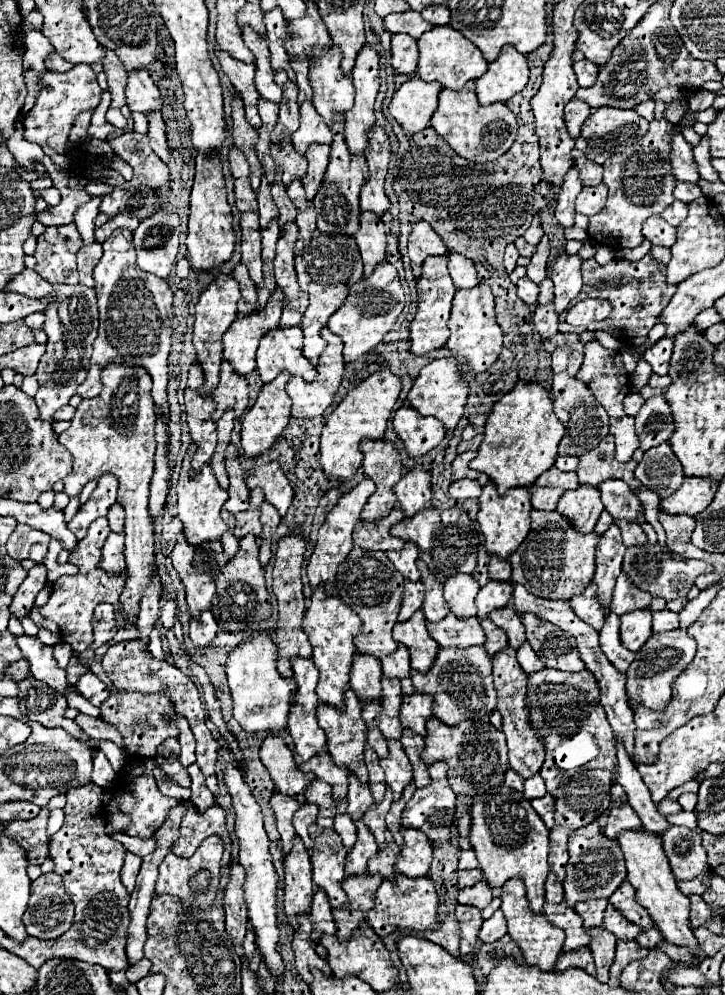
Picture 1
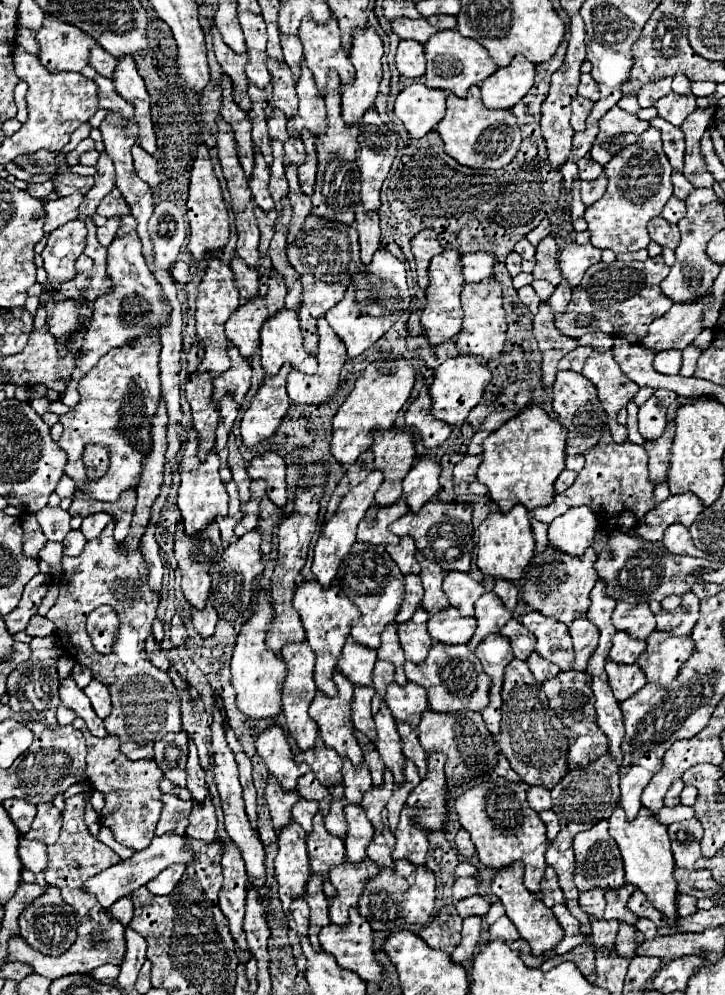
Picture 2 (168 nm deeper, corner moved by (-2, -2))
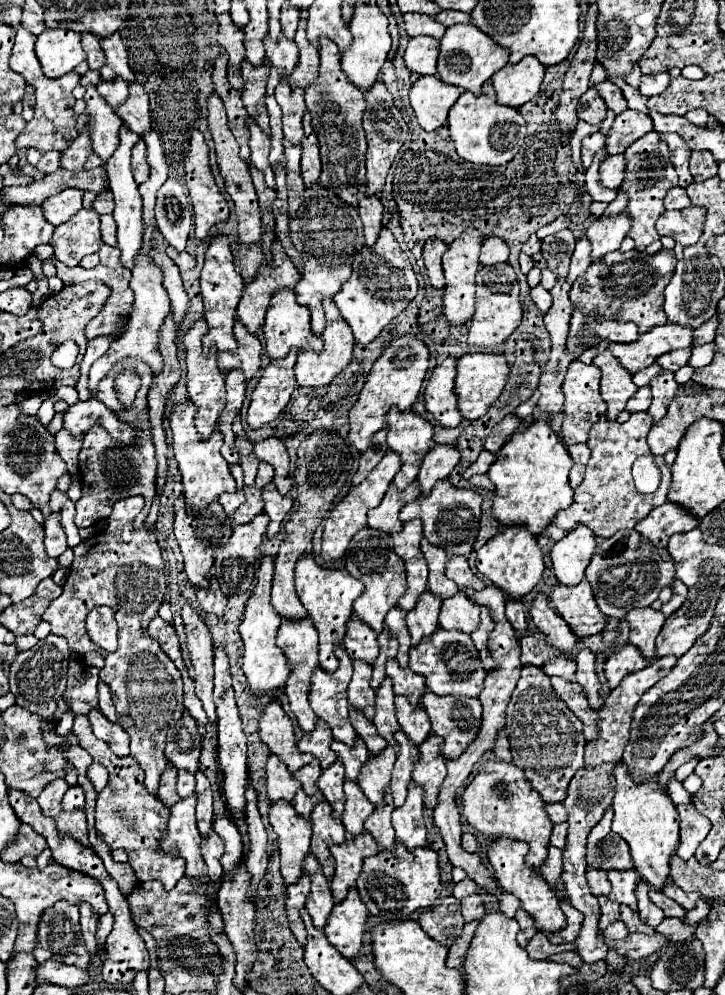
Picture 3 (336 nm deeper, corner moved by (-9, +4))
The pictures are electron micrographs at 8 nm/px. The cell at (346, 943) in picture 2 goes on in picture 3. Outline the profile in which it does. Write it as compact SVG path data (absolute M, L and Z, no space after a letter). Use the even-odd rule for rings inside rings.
M353 887L345 901L337 903L329 915L325 935L329 943L347 959L357 959L361 955L361 937L367 925L367 907L359 899L357 889Z

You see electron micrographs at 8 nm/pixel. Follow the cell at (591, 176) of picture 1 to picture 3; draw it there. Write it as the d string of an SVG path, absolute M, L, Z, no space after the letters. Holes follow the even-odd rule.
M593 133L587 135L583 139L583 149L581 149L581 159L583 159L583 167L587 169L595 157L595 153L599 153L599 149L605 149L605 135L601 133Z

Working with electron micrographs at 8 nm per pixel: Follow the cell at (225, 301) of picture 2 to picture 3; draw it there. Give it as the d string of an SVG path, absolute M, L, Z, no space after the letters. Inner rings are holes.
M225 235L215 237L207 249L205 265L201 271L201 295L205 305L205 321L209 325L207 337L215 343L217 351L235 353L237 341L233 337L233 325L235 325L235 309L237 309L239 297L243 295L243 279L239 273L235 273L233 253L229 249L229 239Z

